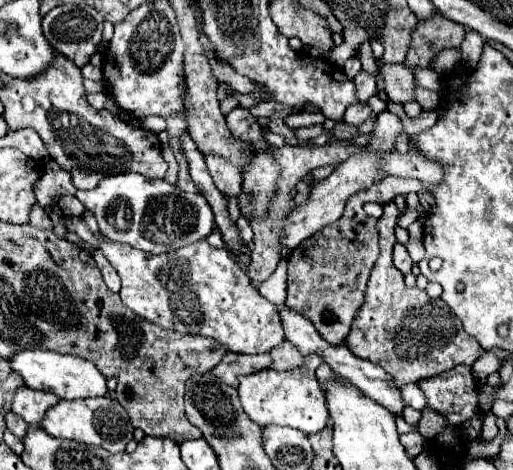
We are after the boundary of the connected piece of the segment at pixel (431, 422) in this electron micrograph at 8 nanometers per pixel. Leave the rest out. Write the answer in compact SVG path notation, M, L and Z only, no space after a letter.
M429 408L423 410L423 416L419 420L419 432L421 432L421 436L425 436L425 438L431 440L431 438L435 438L443 430L443 426L445 426L445 418L441 414L437 414L437 412L429 410Z

